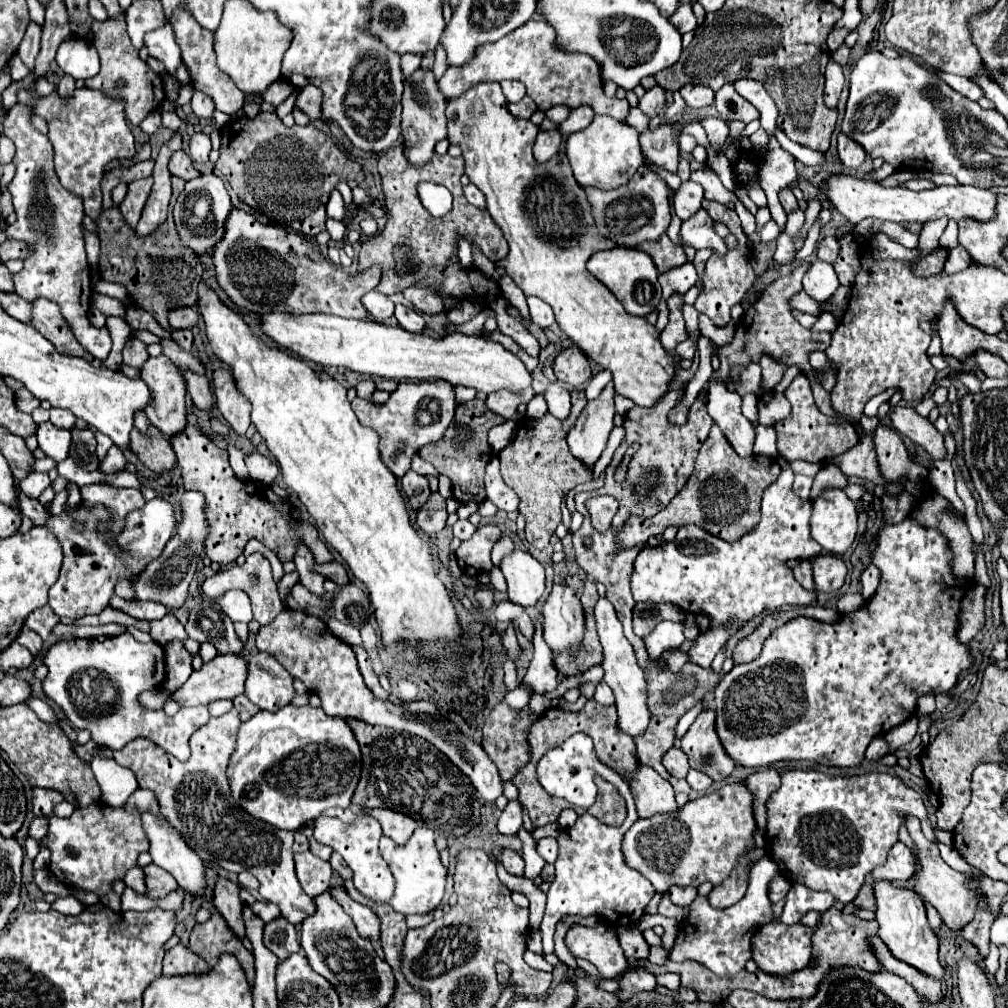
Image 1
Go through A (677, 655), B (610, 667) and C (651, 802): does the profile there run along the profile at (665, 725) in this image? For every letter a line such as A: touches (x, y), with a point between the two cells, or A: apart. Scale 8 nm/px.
A: touches (669, 667)
B: touches (646, 705)
C: touches (659, 774)

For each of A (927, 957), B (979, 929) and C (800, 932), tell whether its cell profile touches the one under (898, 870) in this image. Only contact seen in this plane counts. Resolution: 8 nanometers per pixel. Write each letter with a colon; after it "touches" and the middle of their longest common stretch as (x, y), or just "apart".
A: touches (885, 880)
B: apart
C: apart

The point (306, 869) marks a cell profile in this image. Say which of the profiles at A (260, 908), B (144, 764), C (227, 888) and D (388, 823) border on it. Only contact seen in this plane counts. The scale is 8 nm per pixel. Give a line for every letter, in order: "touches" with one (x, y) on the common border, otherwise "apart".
A: apart
B: touches (297, 878)
C: apart
D: apart

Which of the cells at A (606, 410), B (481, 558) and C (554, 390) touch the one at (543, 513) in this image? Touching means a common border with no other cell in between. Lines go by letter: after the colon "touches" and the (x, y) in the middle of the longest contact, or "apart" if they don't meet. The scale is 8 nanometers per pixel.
A: touches (573, 455)
B: apart
C: touches (569, 409)

